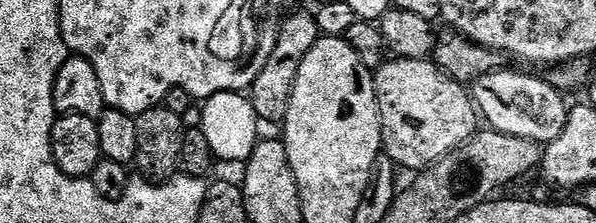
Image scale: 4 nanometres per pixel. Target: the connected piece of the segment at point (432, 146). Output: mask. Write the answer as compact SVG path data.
M388 58L373 73L375 96L381 117L383 151L394 161L396 168L408 167L411 173L418 173L425 167L432 167L441 157L457 149L477 130L477 108L471 92L464 84L449 77L431 59Z

